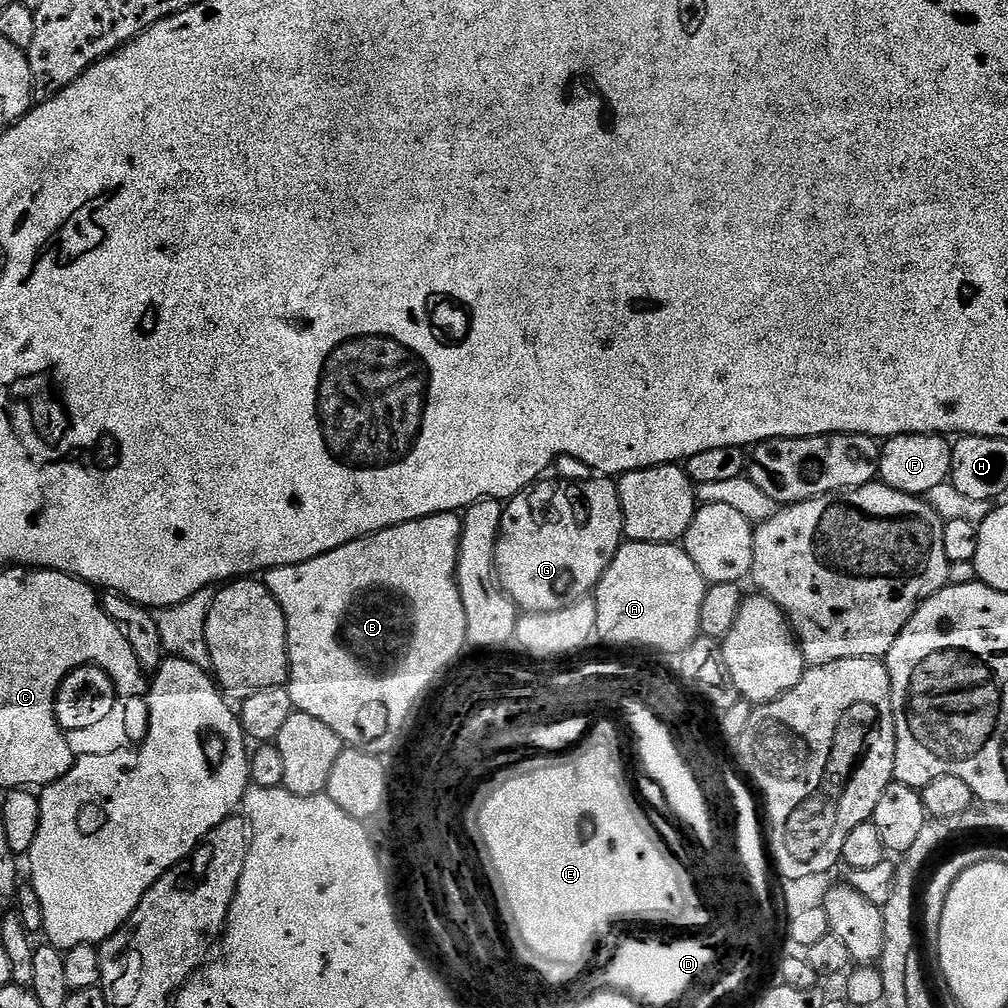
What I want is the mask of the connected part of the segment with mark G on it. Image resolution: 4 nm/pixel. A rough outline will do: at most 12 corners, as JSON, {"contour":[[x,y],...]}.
{"contour":[[608,478],[503,505],[495,577],[517,609],[585,599],[625,539]]}

